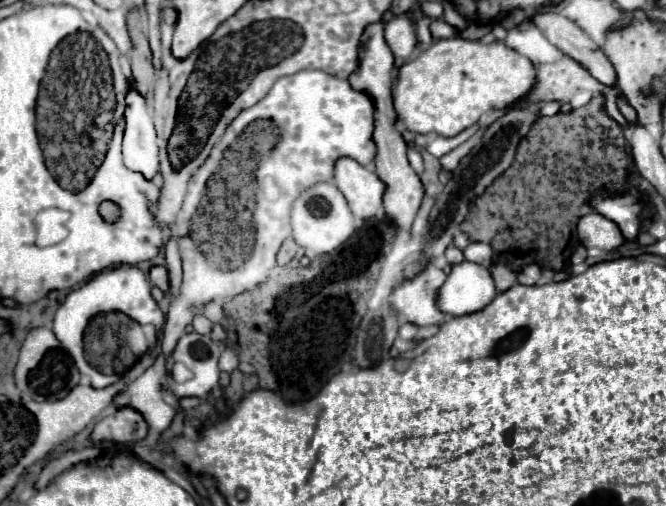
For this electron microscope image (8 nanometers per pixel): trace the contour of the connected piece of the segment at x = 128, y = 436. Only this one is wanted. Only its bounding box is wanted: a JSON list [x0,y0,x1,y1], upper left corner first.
[92,407,148,443]

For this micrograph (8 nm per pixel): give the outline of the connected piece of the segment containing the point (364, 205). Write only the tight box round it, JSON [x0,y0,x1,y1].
[334,157,384,219]

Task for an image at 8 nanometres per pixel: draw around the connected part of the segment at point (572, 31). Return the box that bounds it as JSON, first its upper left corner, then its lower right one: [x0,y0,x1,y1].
[532,13,614,85]

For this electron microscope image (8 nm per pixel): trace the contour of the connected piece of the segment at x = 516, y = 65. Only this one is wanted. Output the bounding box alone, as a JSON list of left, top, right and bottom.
[392,37,534,137]

